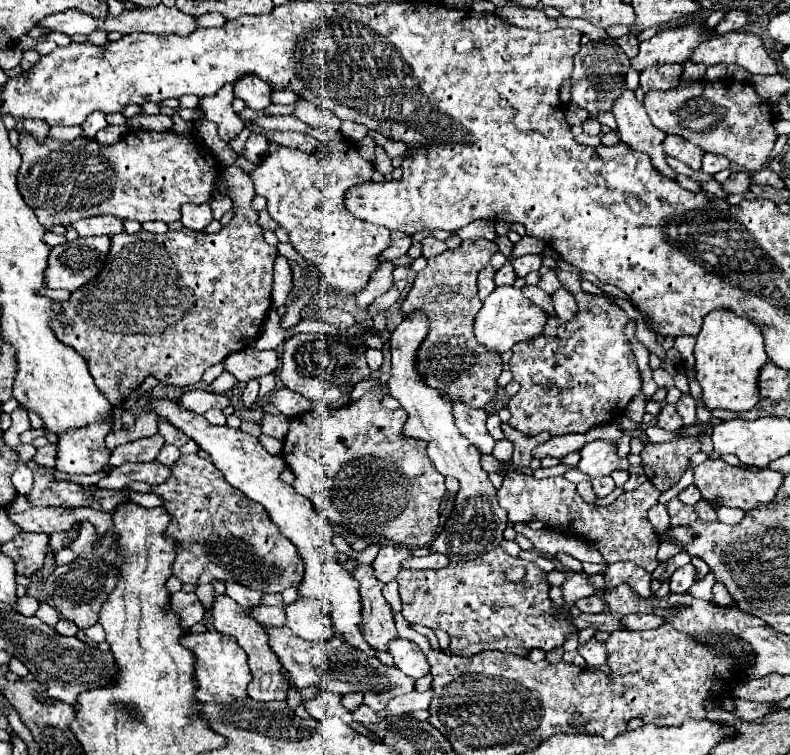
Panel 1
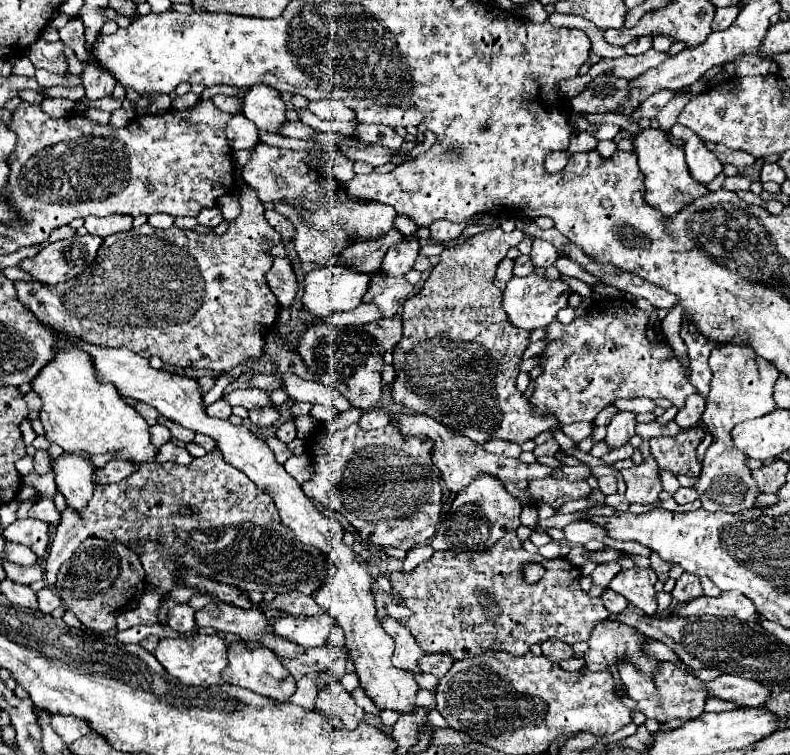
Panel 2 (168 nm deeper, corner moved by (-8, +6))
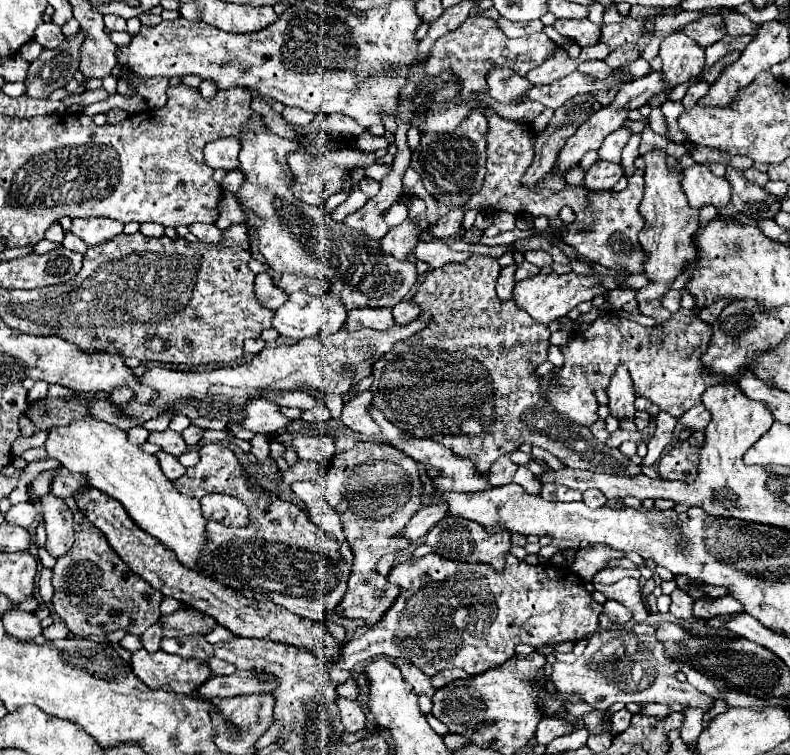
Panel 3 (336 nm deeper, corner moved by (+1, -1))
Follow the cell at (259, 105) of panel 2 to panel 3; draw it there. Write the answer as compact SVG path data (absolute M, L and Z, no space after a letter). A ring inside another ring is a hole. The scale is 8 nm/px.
M253 112L253 126L249 126L249 130L245 130L245 138L241 138L239 168L245 174L245 184L239 190L239 196L241 196L243 206L251 208L255 214L263 218L263 226L259 228L259 250L263 258L279 274L295 272L303 276L315 276L321 284L331 284L331 292L341 298L347 310L365 308L365 306L367 308L391 308L399 304L409 294L413 284L417 282L415 264L409 260L405 262L395 260L393 256L381 252L377 240L371 240L357 230L345 228L341 222L335 222L331 216L327 216L323 208L301 204L291 192L291 174L287 172L287 160L285 160L289 152L299 150L299 148L301 146L297 146L297 142L267 132L265 120L257 112Z

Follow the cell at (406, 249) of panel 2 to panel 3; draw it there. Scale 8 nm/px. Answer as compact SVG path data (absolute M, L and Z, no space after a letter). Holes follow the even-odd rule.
M407 220L395 228L391 228L383 238L381 238L381 250L385 250L385 254L397 258L397 260L407 260L419 240L419 230L417 226Z

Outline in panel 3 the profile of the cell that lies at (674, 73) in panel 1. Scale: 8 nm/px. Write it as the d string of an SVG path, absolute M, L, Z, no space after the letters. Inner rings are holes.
M623 126L623 128L619 128L617 132L609 134L609 138L605 138L603 146L599 148L599 158L619 164L619 162L621 162L621 150L623 150L623 146L627 144L629 136L631 136L631 130L629 130L627 126Z

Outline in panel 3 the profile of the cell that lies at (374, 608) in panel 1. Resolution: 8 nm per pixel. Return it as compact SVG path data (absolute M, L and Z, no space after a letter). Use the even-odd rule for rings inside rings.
M395 658L393 664L401 670L403 678L413 686L413 692L415 692L415 694L427 694L427 696L433 696L435 688L431 686L427 674L423 674L421 670L417 670L411 662L407 662L407 660L403 660L403 658Z

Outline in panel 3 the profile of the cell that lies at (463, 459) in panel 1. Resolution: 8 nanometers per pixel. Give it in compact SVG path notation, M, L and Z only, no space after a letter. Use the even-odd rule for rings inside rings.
M443 518L427 534L425 542L431 544L433 552L443 558L459 562L487 562L501 572L505 566L505 554L511 546L511 534L505 534L505 530L501 530L501 534L485 534L485 526L477 526L477 522L465 522L465 518Z

